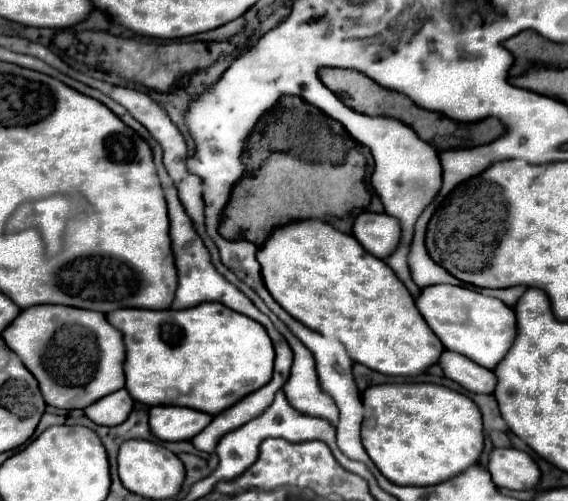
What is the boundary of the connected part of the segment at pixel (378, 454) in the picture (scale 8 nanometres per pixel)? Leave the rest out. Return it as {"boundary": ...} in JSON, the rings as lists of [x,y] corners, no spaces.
{"boundary":[[[434,383],[372,385],[362,395],[362,443],[380,473],[396,485],[436,485],[474,465],[484,447],[482,415],[472,399]]]}

